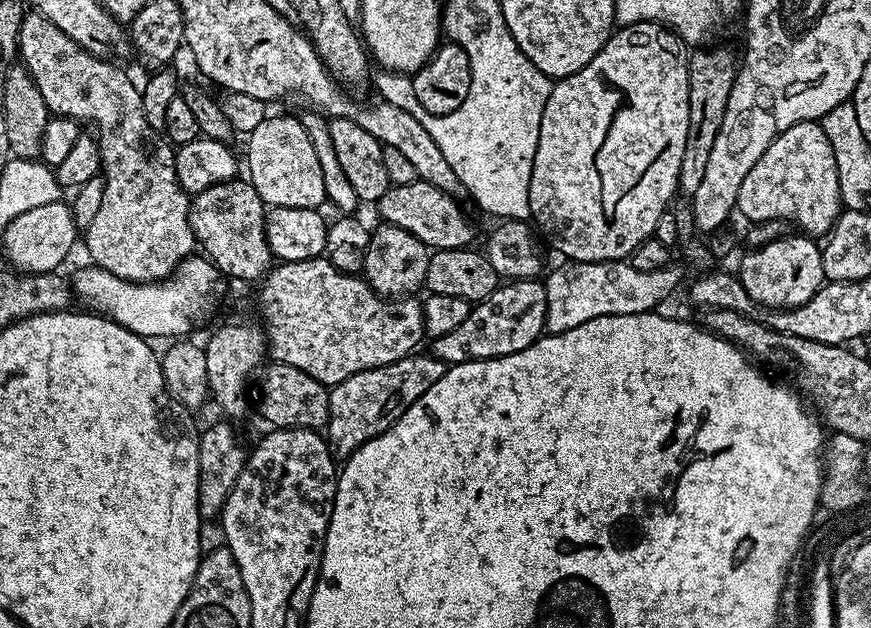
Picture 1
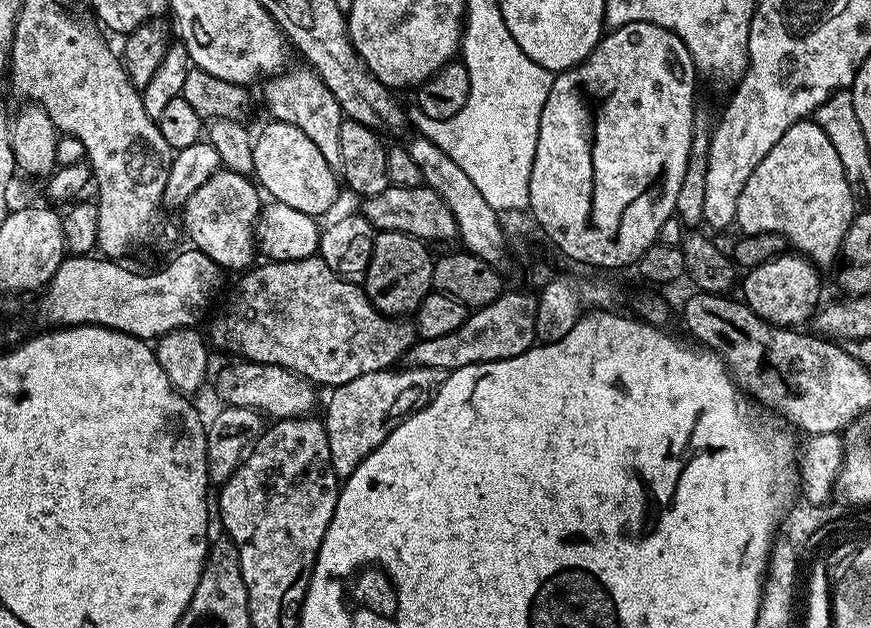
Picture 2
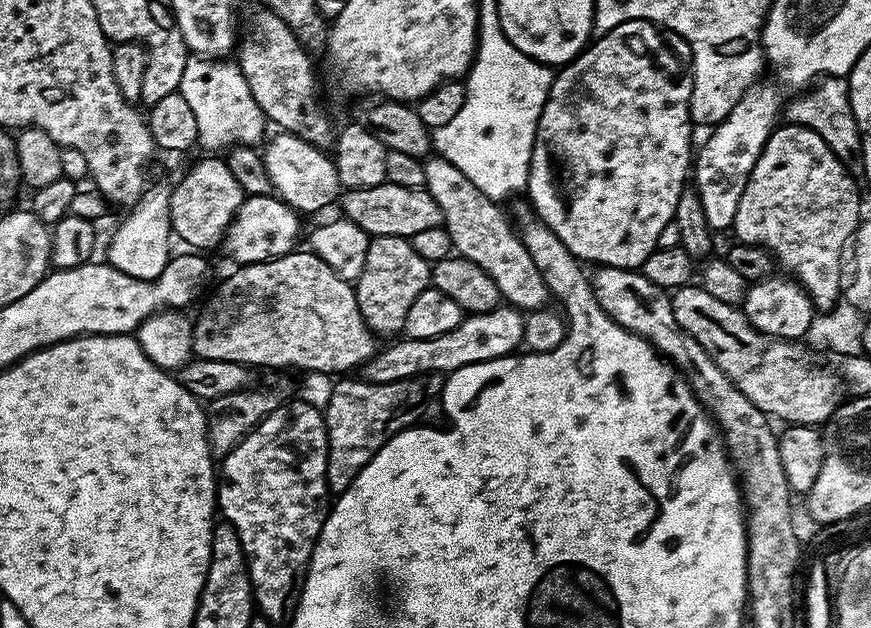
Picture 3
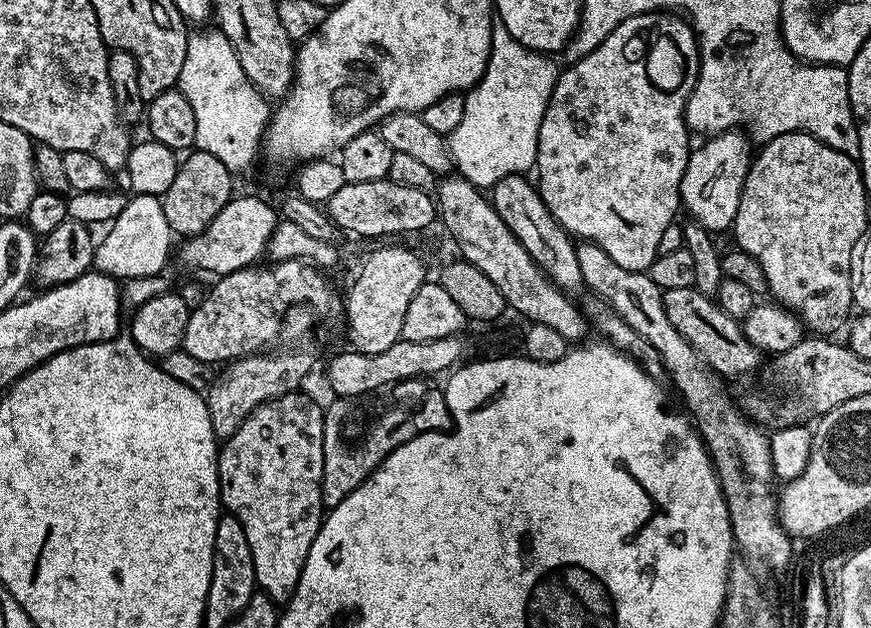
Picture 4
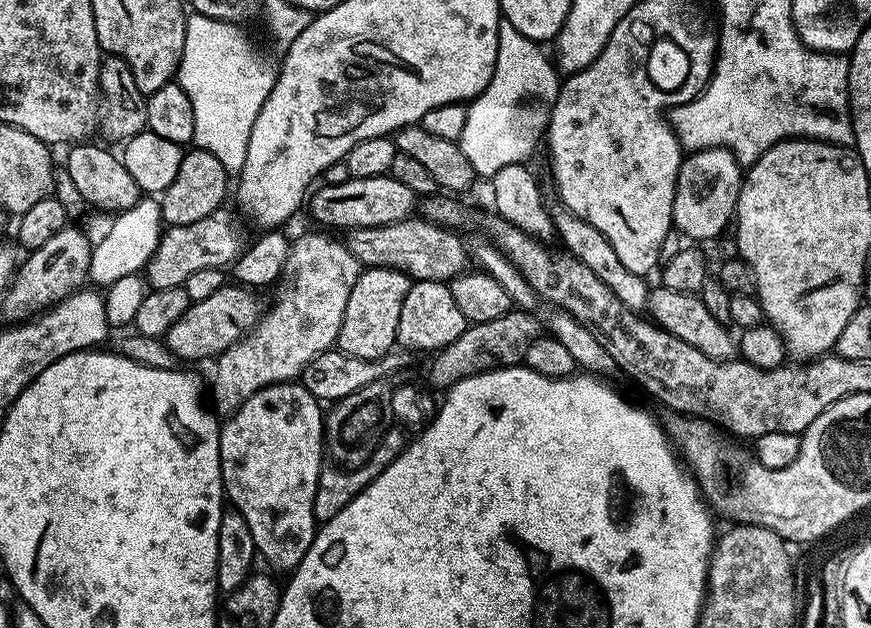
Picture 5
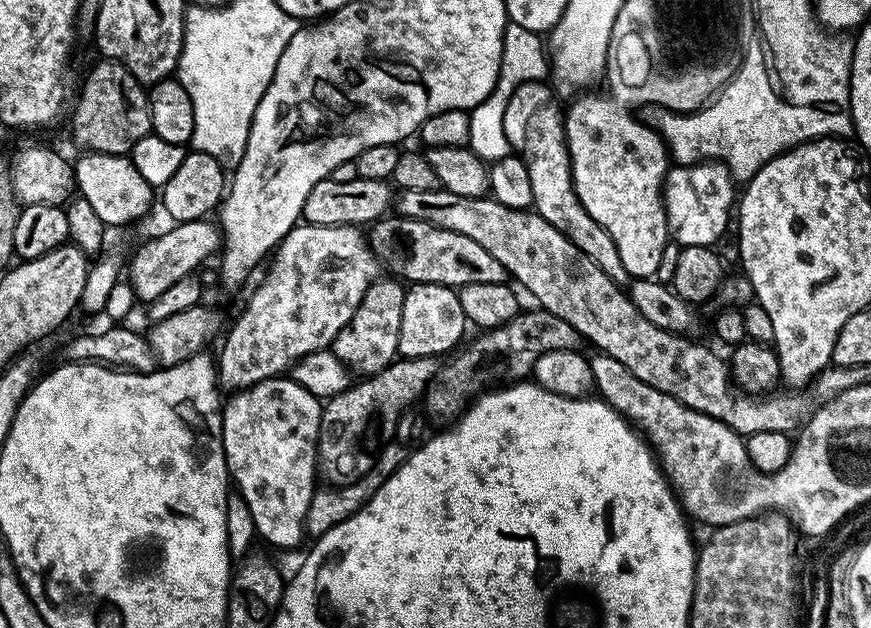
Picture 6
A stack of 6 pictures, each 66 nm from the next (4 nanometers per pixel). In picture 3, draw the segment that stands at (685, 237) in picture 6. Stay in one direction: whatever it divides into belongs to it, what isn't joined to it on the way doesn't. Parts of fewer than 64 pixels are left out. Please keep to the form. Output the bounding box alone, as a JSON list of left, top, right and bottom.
[694,82,786,230]

